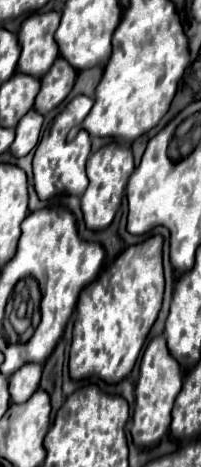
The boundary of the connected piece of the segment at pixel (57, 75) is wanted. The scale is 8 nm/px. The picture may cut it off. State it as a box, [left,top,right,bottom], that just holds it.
[35,58,77,114]

